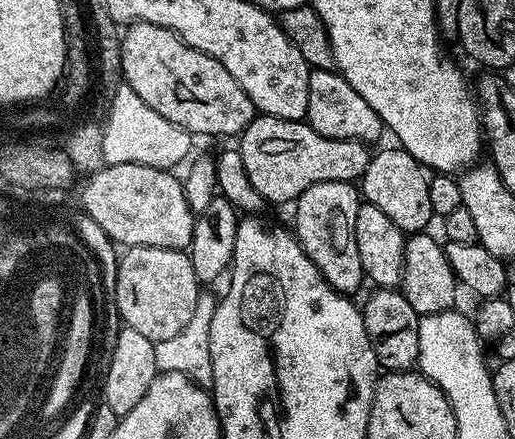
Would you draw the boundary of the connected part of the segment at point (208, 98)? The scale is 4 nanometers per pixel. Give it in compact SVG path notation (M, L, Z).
M133 22L124 29L120 41L120 75L124 83L131 90L135 90L135 94L139 94L139 98L143 98L143 102L151 106L151 110L155 110L155 114L163 114L167 122L175 122L175 126L185 128L198 137L201 135L237 138L253 121L253 117L258 115L257 107L253 105L251 98L247 98L239 82L235 82L235 78L227 74L227 66L223 66L223 62L187 46L170 28Z

